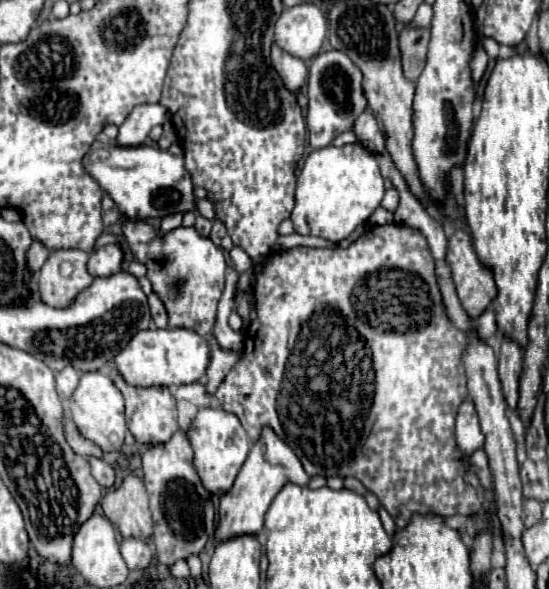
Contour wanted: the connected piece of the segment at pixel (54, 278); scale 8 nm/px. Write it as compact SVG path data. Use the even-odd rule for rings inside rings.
M60 249L52 251L48 261L42 265L38 273L38 289L40 297L46 305L56 309L66 309L74 303L74 297L92 285L94 277L86 269L88 255L78 249ZM72 261L74 273L70 277L60 275L60 263Z

